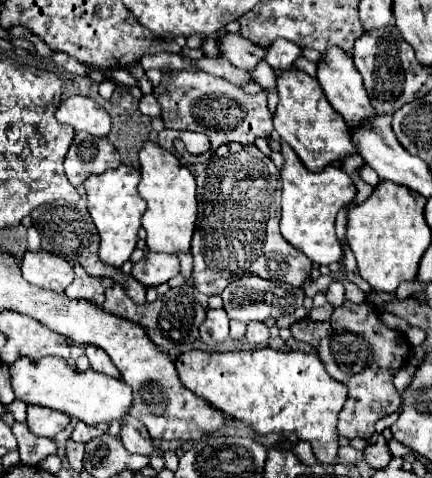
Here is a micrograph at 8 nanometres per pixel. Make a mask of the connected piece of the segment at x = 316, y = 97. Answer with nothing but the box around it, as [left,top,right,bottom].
[273,68,357,172]

